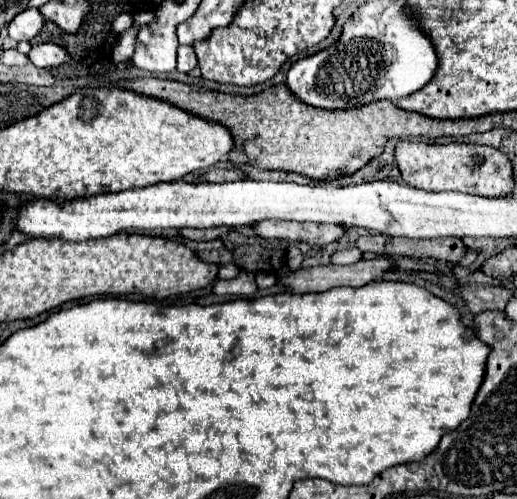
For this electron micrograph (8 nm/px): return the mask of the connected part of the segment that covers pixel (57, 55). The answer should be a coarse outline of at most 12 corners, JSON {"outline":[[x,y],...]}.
{"outline":[[56,44],[32,46],[34,66],[54,68],[68,62],[66,50]]}

